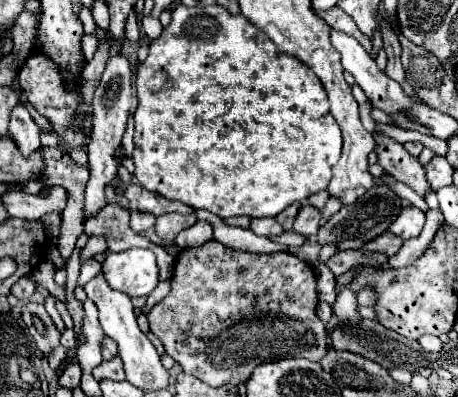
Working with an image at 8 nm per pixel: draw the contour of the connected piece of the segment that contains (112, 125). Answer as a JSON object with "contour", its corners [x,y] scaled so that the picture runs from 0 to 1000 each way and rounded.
{"contour":[[[269,136],[247,141],[234,156],[234,171],[225,181],[225,196],[207,227],[203,247],[203,327],[199,327],[199,363],[190,368],[194,388],[194,418],[199,418],[199,448],[190,458],[186,479],[186,539],[216,534],[229,509],[229,469],[255,443],[255,398],[251,378],[264,368],[264,348],[277,322],[282,297],[282,267],[286,267],[286,181],[282,156]]]}

